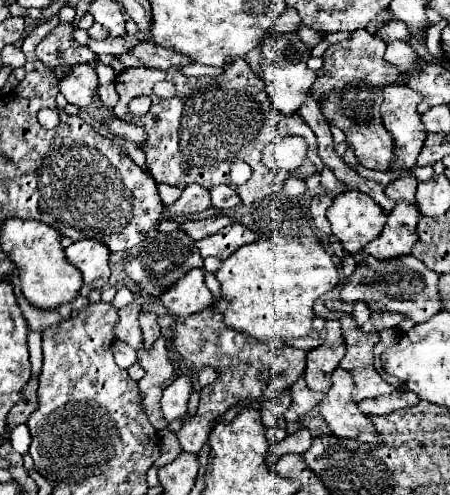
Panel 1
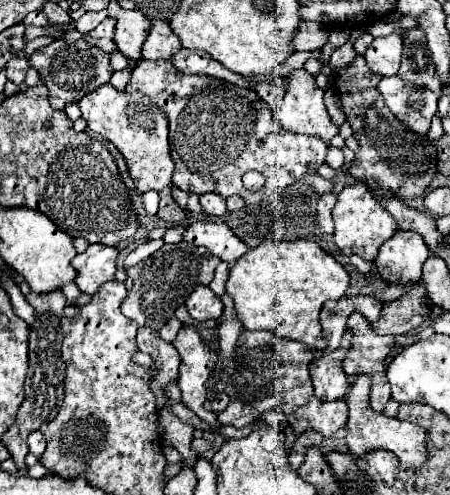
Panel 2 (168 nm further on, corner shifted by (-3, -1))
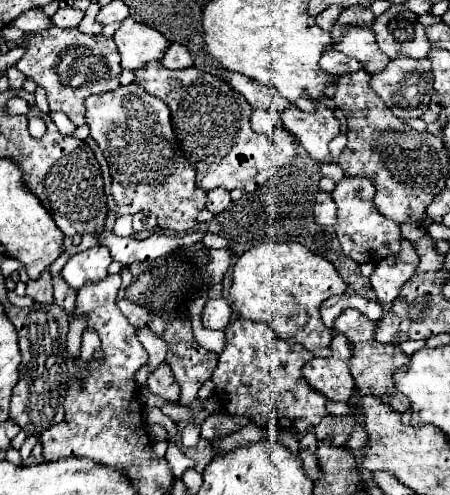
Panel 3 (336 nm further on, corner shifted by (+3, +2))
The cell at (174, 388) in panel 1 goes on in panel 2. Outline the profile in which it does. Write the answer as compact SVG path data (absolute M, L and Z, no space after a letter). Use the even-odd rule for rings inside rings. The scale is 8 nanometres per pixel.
M184 325L178 331L178 337L172 343L180 357L182 357L182 365L180 365L180 379L178 379L178 387L182 391L182 403L192 409L196 415L206 423L220 427L220 423L216 421L215 413L206 411L202 405L206 401L206 387L204 383L208 381L210 373L214 371L214 365L218 361L218 351L214 347L210 347L196 329Z

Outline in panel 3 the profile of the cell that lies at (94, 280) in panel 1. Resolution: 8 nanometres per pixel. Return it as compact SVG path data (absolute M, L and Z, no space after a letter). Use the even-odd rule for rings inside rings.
M94 246L70 256L62 270L62 278L74 290L80 290L86 282L94 282L94 284L100 282L108 274L110 264L112 264L110 250L106 246Z

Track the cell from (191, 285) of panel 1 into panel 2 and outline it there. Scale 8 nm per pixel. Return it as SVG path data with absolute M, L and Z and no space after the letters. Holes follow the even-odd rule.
M200 287L194 289L194 293L186 301L188 313L198 319L198 321L208 321L208 319L220 319L224 305L216 293L210 291L210 287Z

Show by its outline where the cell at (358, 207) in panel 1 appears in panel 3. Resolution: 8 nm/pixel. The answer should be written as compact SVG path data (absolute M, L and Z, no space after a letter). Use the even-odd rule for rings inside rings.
M342 178L336 182L336 188L332 192L332 198L338 206L338 220L336 220L336 236L340 240L342 252L352 258L354 262L378 262L386 258L388 254L394 254L400 250L400 226L388 218L384 218L374 208L374 186L368 178Z

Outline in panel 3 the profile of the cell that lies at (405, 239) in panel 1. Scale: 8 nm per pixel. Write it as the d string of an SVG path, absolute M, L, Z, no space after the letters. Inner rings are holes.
M402 240L400 252L392 254L388 258L382 258L370 276L376 298L380 302L392 302L400 294L402 284L408 278L412 278L418 262L420 262L420 258L418 258L414 244L408 240Z

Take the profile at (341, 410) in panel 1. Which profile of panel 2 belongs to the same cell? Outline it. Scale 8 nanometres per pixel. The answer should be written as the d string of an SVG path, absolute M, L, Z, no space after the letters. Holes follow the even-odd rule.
M356 377L356 383L350 389L350 395L346 397L346 405L350 409L350 417L346 423L346 443L352 455L364 457L370 451L376 449L384 449L384 451L392 451L398 461L400 461L400 469L408 471L408 469L420 469L426 461L426 429L408 423L408 421L400 421L400 419L390 419L382 413L376 413L370 407L370 377Z

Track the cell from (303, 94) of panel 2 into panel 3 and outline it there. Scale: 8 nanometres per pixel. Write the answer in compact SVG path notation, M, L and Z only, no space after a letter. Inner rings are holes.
M288 106L282 114L282 126L296 134L304 150L316 162L330 162L328 142L340 132L340 122L334 112L304 112L298 106Z

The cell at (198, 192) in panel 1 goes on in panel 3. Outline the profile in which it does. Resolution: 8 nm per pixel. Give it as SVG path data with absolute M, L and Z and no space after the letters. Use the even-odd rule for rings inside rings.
M216 188L208 192L208 202L206 202L206 210L210 210L212 214L218 214L222 210L226 210L226 206L230 204L230 194L224 188Z

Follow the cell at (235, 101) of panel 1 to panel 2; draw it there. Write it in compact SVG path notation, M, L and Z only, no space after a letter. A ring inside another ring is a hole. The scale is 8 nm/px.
M142 61L134 71L132 71L132 79L130 79L130 83L128 83L128 87L126 87L126 91L128 93L134 93L134 91L140 91L140 93L144 93L144 95L148 95L158 107L162 107L162 111L168 115L168 121L170 121L170 155L172 155L172 159L174 159L174 165L176 165L176 169L174 169L174 185L176 187L180 187L182 191L190 191L190 193L198 193L198 195L204 195L204 193L220 193L222 197L230 197L230 195L240 195L248 205L256 205L256 203L260 203L260 201L264 201L264 199L268 199L270 195L274 195L274 193L278 193L278 191L282 191L284 187L288 187L288 185L292 185L294 181L298 181L298 179L302 179L304 175L308 175L308 173L316 173L316 169L326 161L326 151L328 151L328 147L326 147L326 143L324 141L318 141L318 137L306 137L306 135L296 135L296 133L290 133L290 131L286 131L286 129L282 129L282 125L276 121L276 117L274 117L274 113L270 111L270 107L256 95L256 91L250 91L250 89L240 89L240 87L234 87L234 85L230 85L230 83L226 83L226 81L222 81L222 79L214 79L214 77L210 77L210 75L187 75L184 74L178 69L174 69L174 65L170 63L170 61ZM250 169L254 169L254 171L260 171L264 177L266 177L266 185L260 189L260 191L248 191L244 185L242 185L242 175L246 173L246 171L250 171Z

